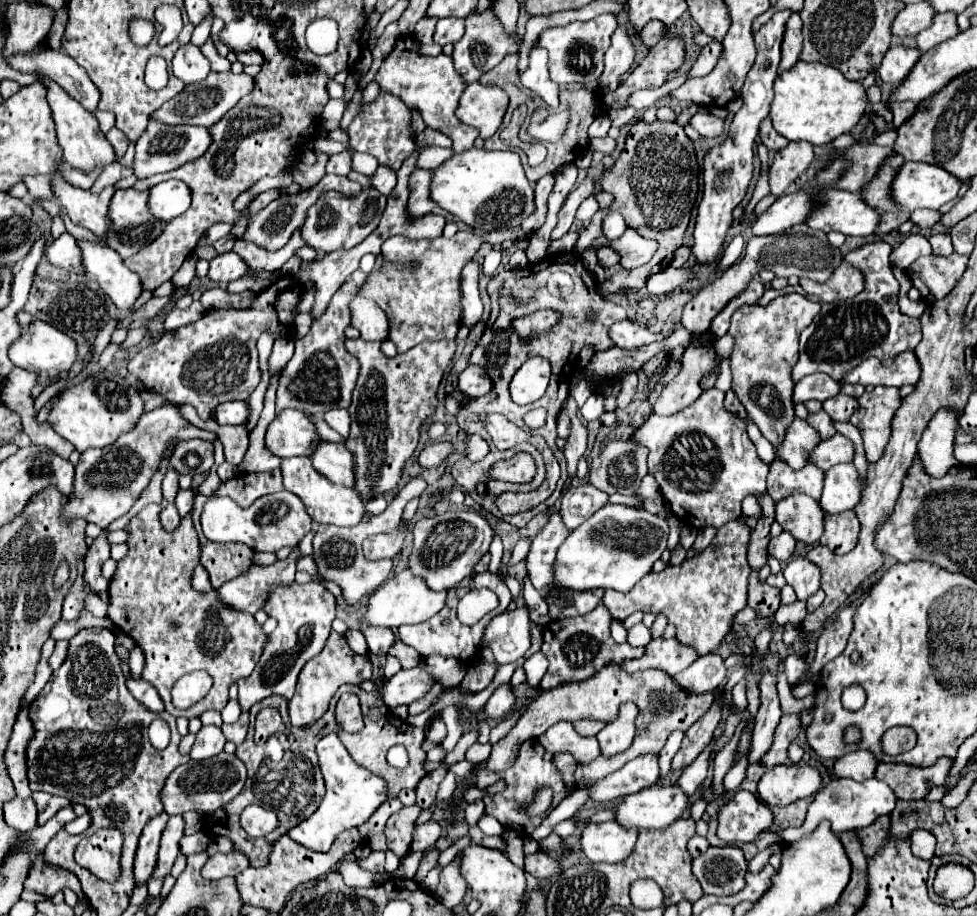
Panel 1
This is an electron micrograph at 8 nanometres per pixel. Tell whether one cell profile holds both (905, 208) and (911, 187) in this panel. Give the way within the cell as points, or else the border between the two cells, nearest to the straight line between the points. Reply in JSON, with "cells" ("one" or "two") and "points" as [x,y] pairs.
{"cells":"one","points":[[905,201]]}

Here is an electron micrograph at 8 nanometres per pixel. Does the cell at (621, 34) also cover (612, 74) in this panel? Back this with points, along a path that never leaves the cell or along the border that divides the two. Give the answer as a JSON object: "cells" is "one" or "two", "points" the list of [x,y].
{"cells":"one","points":[[615,72]]}

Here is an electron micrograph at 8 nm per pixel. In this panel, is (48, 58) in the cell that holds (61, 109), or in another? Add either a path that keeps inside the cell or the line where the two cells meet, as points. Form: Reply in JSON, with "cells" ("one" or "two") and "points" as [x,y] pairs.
{"cells":"two","points":[[37,74],[49,77],[60,87],[63,87],[76,101],[79,101],[84,109],[94,112]]}

